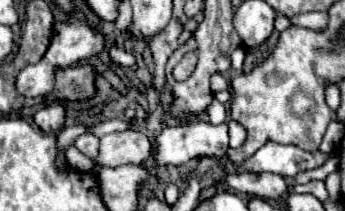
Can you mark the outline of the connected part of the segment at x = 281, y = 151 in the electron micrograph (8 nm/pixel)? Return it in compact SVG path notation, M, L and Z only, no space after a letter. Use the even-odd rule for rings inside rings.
M266 142L254 156L244 160L240 164L242 170L250 172L272 172L280 174L284 178L294 178L298 172L312 170L328 160L328 154L322 152L306 152L294 144L278 144L278 142Z

